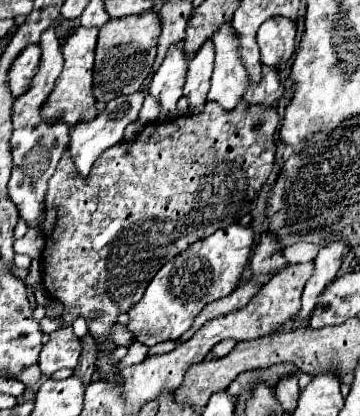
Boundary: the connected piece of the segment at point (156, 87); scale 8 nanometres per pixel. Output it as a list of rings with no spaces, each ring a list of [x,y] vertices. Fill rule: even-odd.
[[[179,43],[169,49],[169,55],[165,57],[159,71],[153,75],[153,81],[147,89],[161,105],[159,121],[171,121],[181,115],[177,111],[177,101],[183,97],[185,71],[187,71],[187,59]]]

